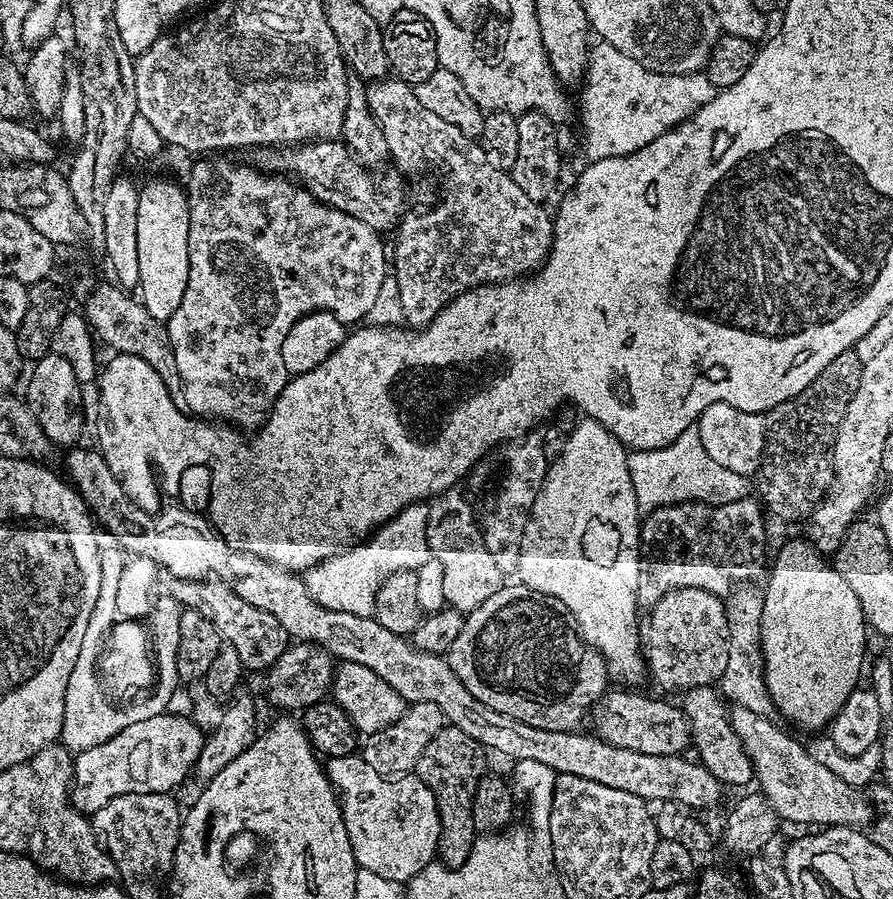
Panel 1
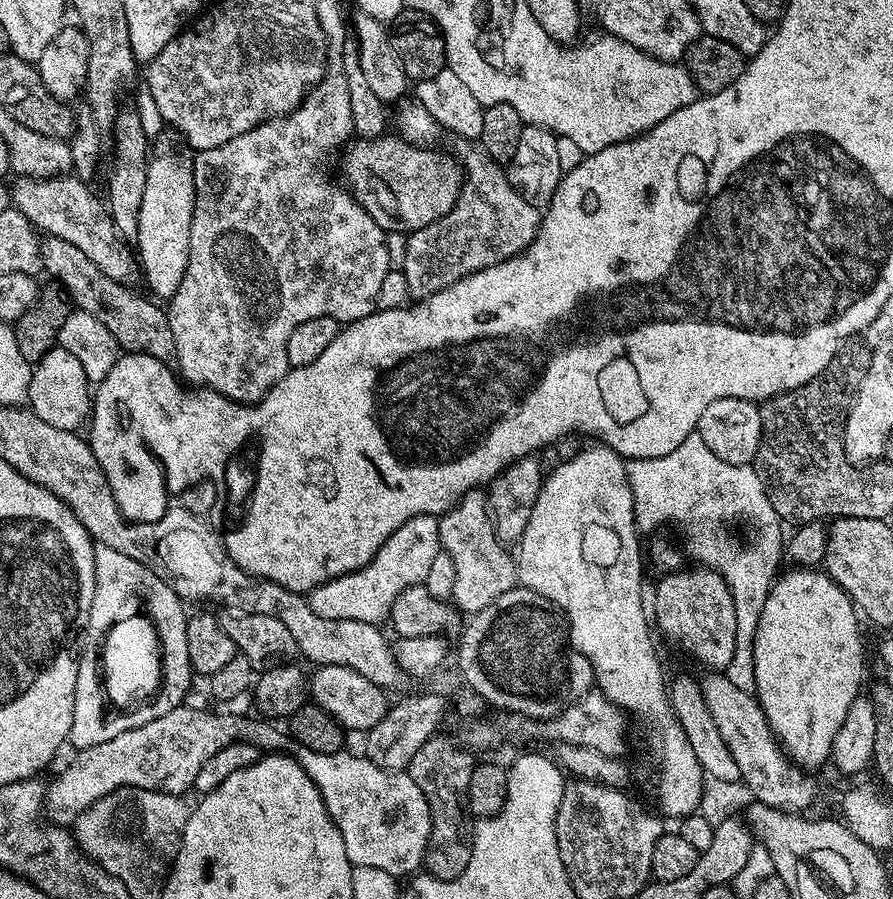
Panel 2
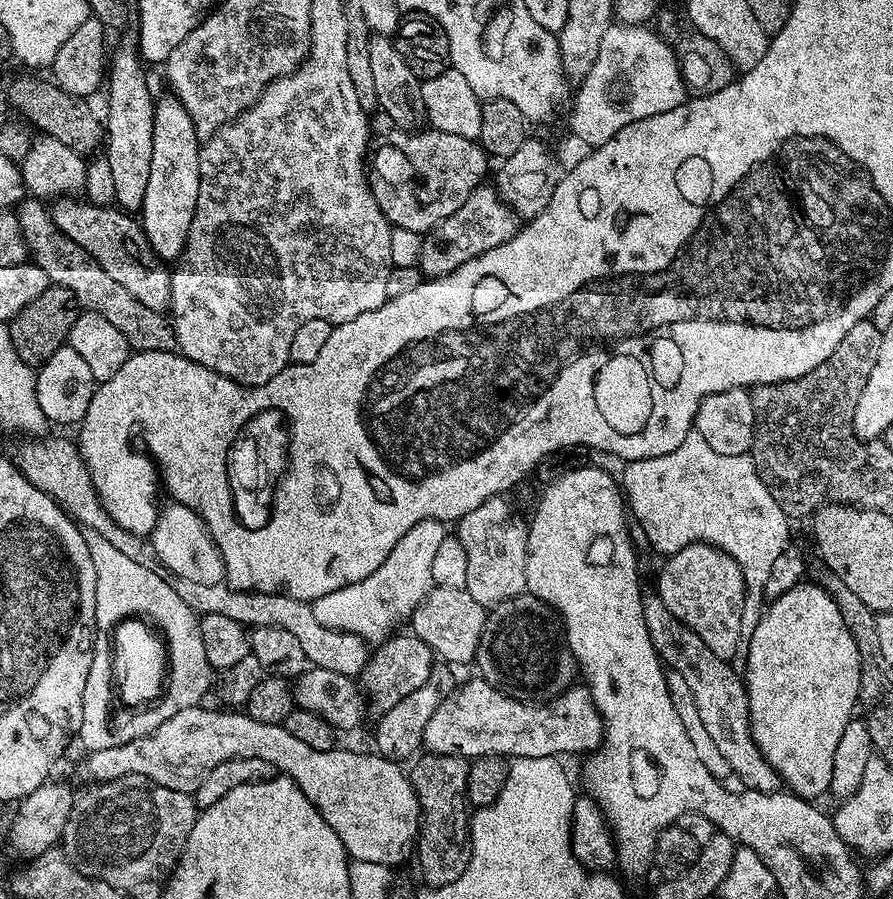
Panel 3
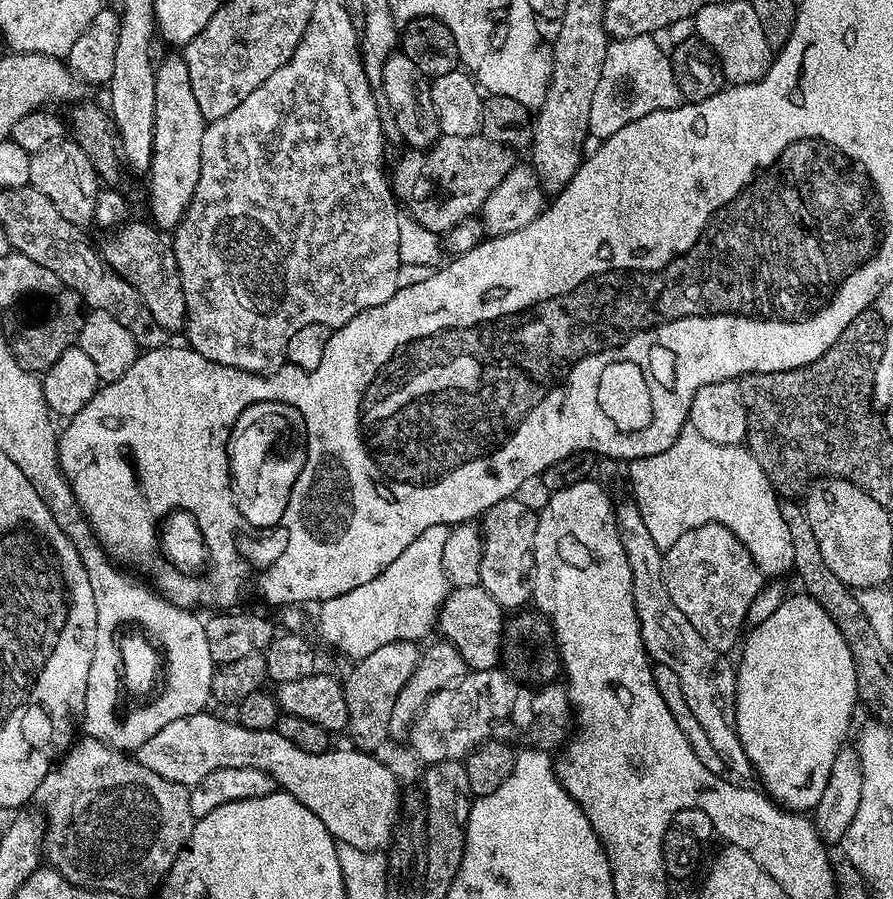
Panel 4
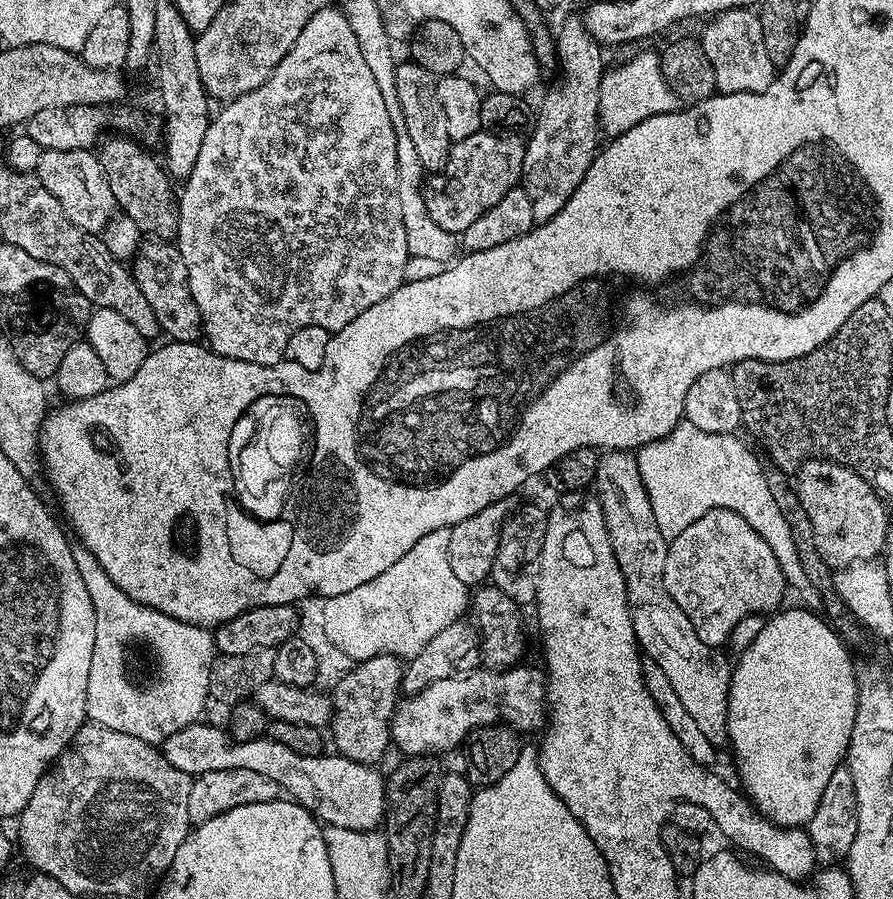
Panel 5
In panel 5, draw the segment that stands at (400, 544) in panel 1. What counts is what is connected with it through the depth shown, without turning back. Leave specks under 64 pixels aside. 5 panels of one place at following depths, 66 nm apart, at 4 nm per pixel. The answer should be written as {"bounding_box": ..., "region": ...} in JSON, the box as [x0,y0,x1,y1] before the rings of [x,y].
{"bounding_box":[323,529,469,662],"region":[[[449,529],[430,530],[378,578],[370,578],[363,586],[346,590],[346,594],[327,597],[323,601],[324,636],[352,662],[375,656],[411,658],[434,634],[457,623],[469,602],[469,585],[458,582],[450,567]]]}

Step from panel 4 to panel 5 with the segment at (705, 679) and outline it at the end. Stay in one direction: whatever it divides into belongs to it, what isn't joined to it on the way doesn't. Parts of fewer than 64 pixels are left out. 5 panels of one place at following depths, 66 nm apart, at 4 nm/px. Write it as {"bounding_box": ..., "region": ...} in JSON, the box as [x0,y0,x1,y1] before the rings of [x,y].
{"bounding_box":[594,450,733,750],"region":[[[608,450],[600,456],[594,495],[602,506],[610,546],[626,582],[628,609],[641,653],[658,662],[667,680],[674,685],[682,707],[702,729],[702,735],[717,750],[723,749],[728,744],[728,695],[732,689],[733,665],[720,648],[711,648],[698,638],[694,626],[690,626],[690,618],[682,614],[682,606],[666,590],[664,571],[669,541],[654,522],[654,510],[650,510],[650,498],[646,486],[642,486],[642,474],[638,474],[638,462],[631,451]]]}

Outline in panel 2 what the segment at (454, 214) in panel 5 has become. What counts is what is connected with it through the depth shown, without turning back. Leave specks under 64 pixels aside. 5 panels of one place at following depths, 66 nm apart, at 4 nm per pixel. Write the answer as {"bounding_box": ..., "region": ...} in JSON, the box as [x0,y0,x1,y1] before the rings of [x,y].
{"bounding_box":[344,134,464,233],"region":[[[396,134],[377,136],[375,140],[360,138],[347,147],[348,157],[344,160],[344,172],[348,175],[347,187],[366,210],[366,214],[370,214],[385,233],[407,233],[422,226],[430,226],[430,222],[450,214],[450,210],[460,201],[460,192],[464,189],[461,161],[436,150],[432,146],[409,144]]]}

